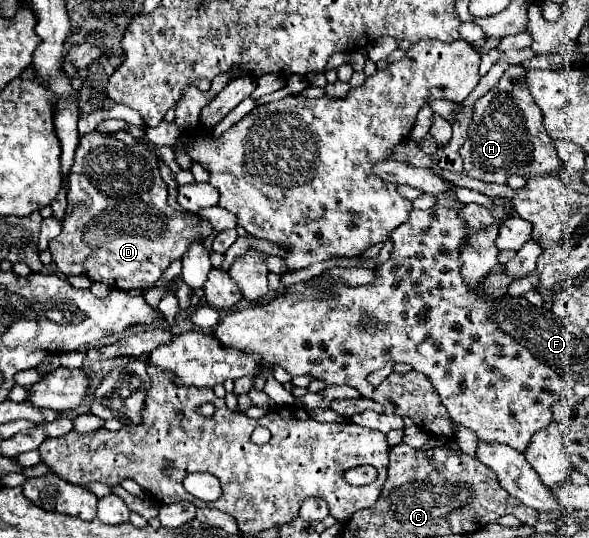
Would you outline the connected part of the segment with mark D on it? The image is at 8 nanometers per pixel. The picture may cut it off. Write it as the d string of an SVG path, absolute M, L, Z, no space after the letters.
M91 131L77 145L75 163L67 177L67 211L63 231L49 243L53 261L63 275L85 275L91 281L105 283L109 289L129 291L135 287L151 287L163 277L165 269L183 257L189 245L213 233L209 221L195 213L183 213L167 205L167 185L159 175L159 167L141 167L141 145L129 147L111 135Z

